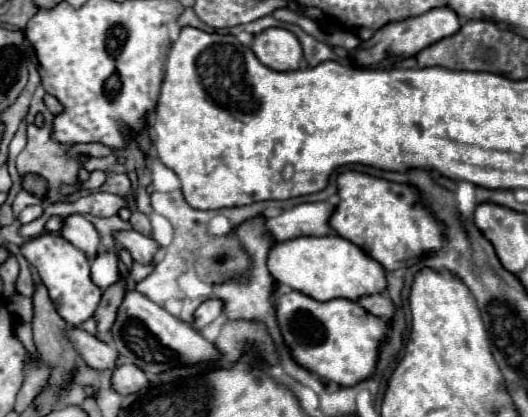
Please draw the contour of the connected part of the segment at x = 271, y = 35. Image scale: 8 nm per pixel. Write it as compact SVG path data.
M266 29L254 37L250 49L266 67L274 71L298 69L298 63L302 61L300 41L288 29Z

